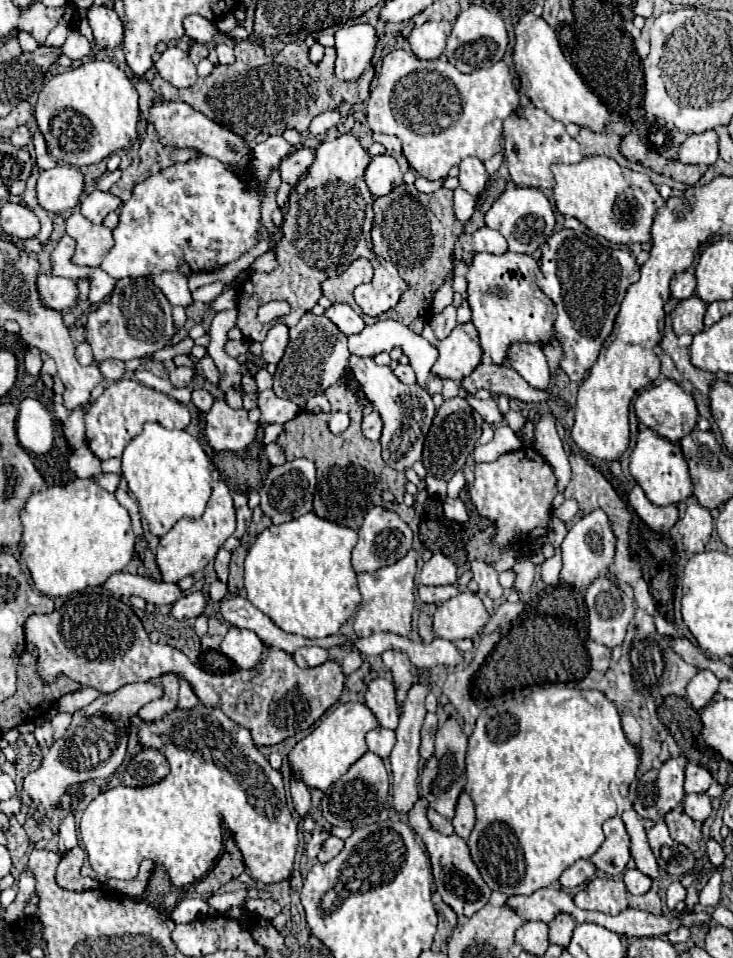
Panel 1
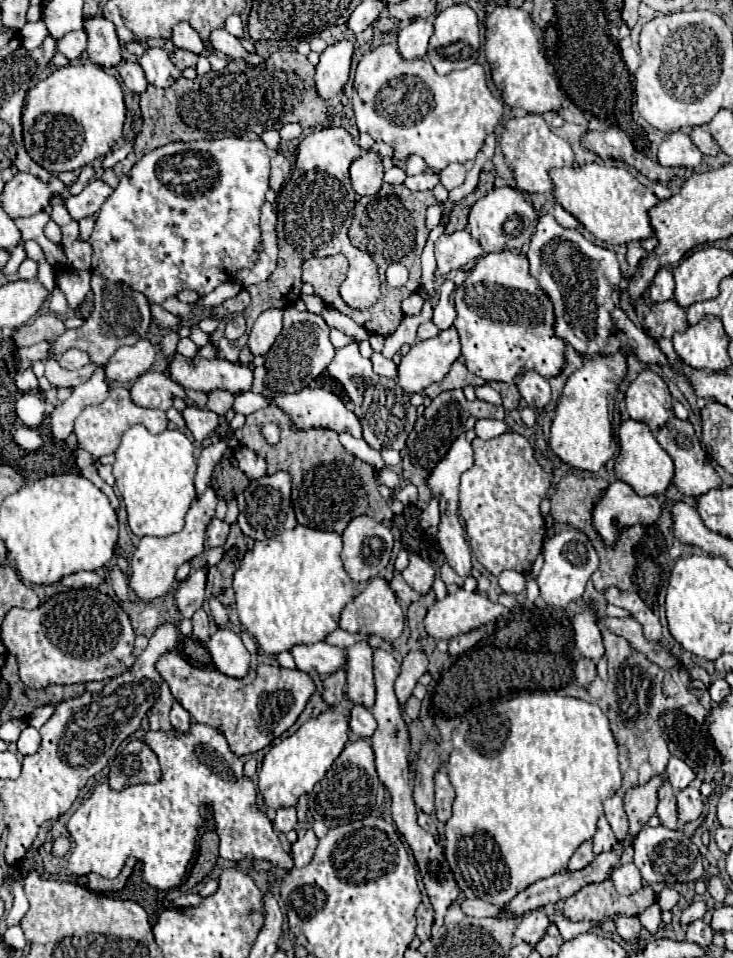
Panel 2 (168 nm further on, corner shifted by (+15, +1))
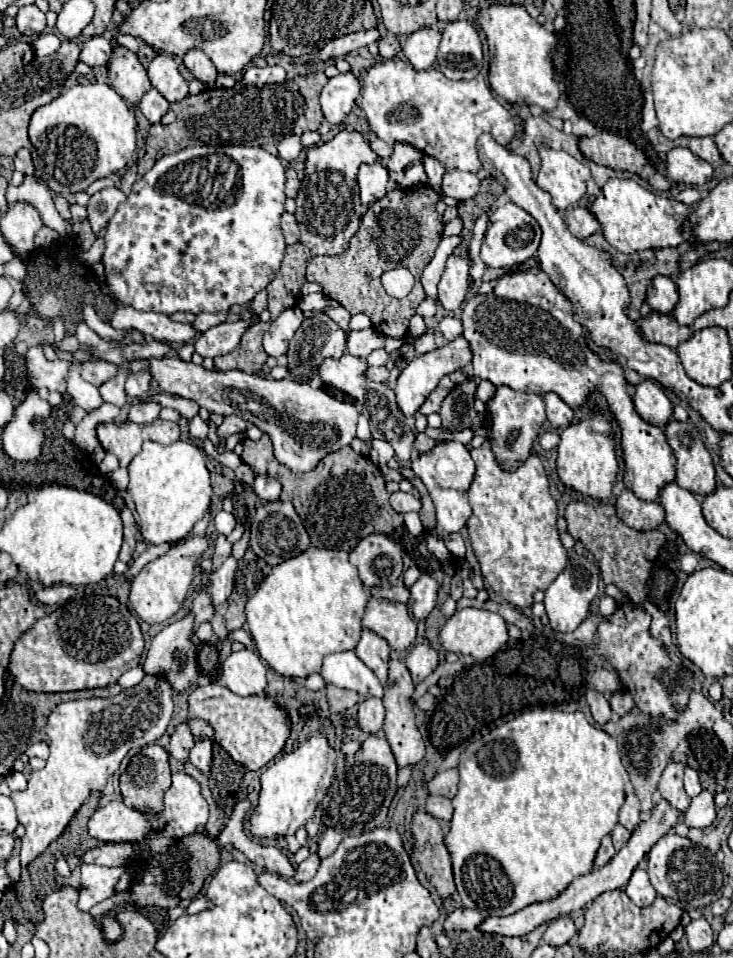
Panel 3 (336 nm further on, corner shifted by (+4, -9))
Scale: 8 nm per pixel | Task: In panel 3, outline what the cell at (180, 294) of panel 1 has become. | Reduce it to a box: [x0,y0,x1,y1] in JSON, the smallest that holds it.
[194,312,228,332]

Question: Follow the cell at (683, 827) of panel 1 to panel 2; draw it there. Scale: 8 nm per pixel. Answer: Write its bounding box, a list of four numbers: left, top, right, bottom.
[657,774,677,828]

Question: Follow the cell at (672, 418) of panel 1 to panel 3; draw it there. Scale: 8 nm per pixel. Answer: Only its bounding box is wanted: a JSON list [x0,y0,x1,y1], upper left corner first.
[634,380,672,428]

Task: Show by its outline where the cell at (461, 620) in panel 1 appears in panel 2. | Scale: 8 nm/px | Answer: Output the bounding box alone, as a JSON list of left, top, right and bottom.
[425,588,503,640]

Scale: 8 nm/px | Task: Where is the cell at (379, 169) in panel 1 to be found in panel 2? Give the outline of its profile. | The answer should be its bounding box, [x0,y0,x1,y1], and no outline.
[351,150,383,196]

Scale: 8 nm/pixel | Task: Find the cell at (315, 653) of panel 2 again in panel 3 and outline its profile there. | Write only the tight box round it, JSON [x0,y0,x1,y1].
[320,650,384,698]

